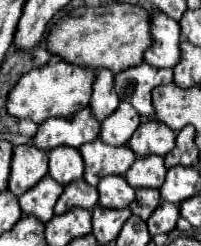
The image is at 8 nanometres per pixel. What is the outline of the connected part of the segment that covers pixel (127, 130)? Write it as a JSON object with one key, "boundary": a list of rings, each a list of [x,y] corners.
{"boundary":[[[123,101],[115,113],[101,123],[101,141],[107,145],[127,145],[139,123],[141,115],[133,109],[133,105]]]}

